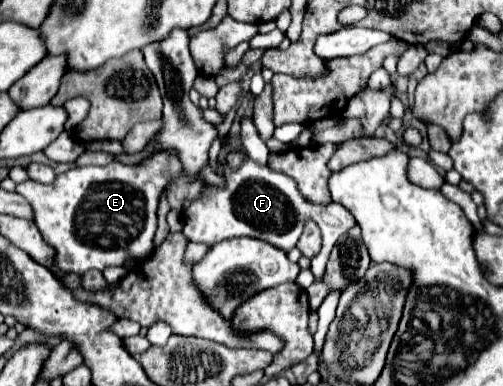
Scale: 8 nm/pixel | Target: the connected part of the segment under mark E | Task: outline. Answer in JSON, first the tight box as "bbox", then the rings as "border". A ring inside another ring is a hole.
{"bbox":[17,148,183,274],"border":[[[169,148],[159,152],[139,164],[121,164],[111,162],[105,166],[85,166],[73,168],[55,178],[53,184],[41,182],[21,182],[17,192],[21,192],[35,212],[35,222],[45,236],[45,242],[57,252],[57,266],[63,272],[85,274],[87,270],[103,270],[107,266],[121,266],[125,260],[141,260],[153,250],[153,236],[157,230],[157,204],[161,192],[167,184],[183,174],[183,164],[179,162],[177,150]]]}

